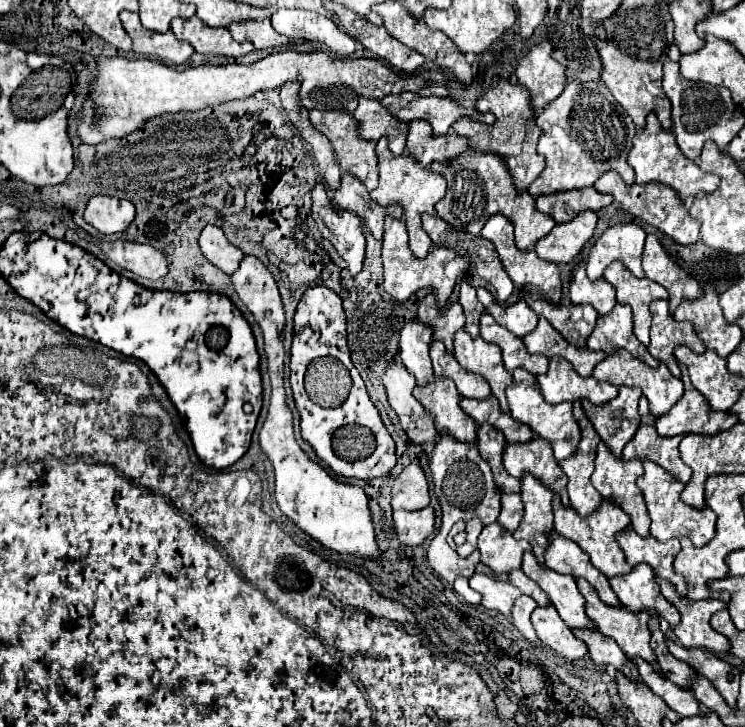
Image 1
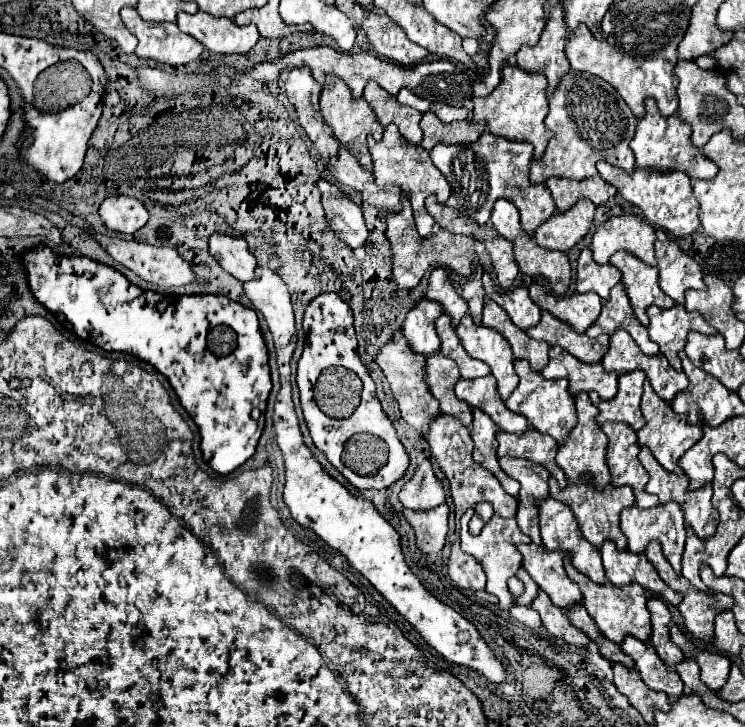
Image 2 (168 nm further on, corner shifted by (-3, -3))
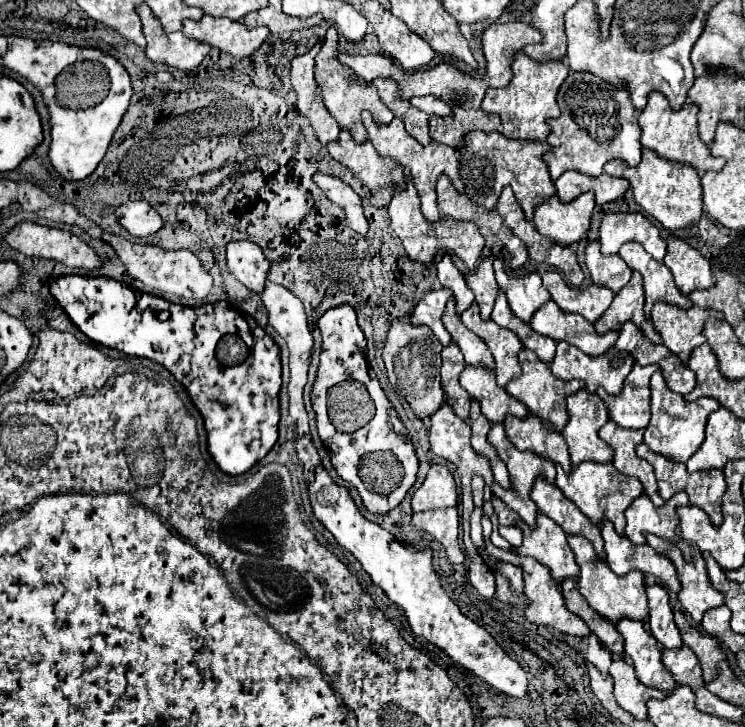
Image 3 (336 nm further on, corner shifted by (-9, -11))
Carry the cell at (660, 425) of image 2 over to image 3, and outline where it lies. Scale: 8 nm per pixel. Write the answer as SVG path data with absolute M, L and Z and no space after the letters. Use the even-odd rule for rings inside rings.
M655 372L651 376L651 422L645 428L645 444L657 454L685 464L699 450L699 444L703 444L707 416L715 410L719 410L719 404L715 404L713 398L699 398L691 404L685 402L681 394L667 388L661 372Z

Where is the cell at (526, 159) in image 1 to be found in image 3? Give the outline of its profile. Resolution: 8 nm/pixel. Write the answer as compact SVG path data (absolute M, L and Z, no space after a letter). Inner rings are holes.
M517 52L513 60L513 78L505 88L489 88L481 110L493 112L501 118L501 134L513 140L547 140L549 136L549 118L559 116L559 108L555 102L559 86L565 82L569 68L563 62L533 62L523 52Z

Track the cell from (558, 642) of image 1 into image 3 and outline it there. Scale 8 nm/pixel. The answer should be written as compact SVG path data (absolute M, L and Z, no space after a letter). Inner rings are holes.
M487 542L487 552L489 552L493 558L499 558L499 560L505 560L505 562L511 562L511 564L515 564L515 566L523 568L523 578L525 578L525 596L529 598L529 604L527 604L527 608L523 610L523 616L525 616L529 622L546 627L552 627L555 630L559 630L559 632L563 632L563 634L579 636L579 638L583 638L583 636L589 636L589 634L591 634L591 632L589 632L589 628L587 628L587 624L585 624L581 618L577 618L575 614L571 614L571 612L565 608L563 594L561 594L561 590L557 588L557 584L555 584L555 582L553 582L553 578L549 576L549 570L547 570L543 564L539 564L537 560L531 560L531 558L527 558L527 556L517 556L517 554L511 554L511 552L499 550L499 548L495 548L491 542Z

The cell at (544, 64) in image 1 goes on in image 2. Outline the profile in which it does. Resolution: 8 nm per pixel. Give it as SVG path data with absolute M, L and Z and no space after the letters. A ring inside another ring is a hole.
M557 4L549 10L541 40L535 46L521 46L515 54L517 66L521 66L527 72L543 72L547 76L547 92L553 92L557 80L565 72L569 72L569 60L563 52L567 40L567 26L563 18L563 6Z

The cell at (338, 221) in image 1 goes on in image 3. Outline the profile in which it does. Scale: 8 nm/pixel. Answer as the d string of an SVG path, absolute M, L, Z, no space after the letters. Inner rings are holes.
M317 172L313 176L313 182L327 194L327 198L331 202L335 202L337 206L343 208L343 214L345 214L345 222L349 228L353 228L359 236L367 236L367 228L369 228L369 222L367 218L363 216L363 208L361 208L361 198L359 194L355 194L351 190L349 184L341 182L339 178L335 176L327 176L327 174L321 174Z

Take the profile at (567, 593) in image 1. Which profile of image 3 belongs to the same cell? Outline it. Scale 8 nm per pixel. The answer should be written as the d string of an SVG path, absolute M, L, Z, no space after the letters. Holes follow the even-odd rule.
M539 512L535 530L531 530L523 522L519 524L519 528L523 532L523 544L513 552L517 552L519 556L531 556L547 566L557 586L561 586L567 578L579 576L579 566L575 564L575 556L567 544L567 534L563 532L563 528L553 524L553 520Z

